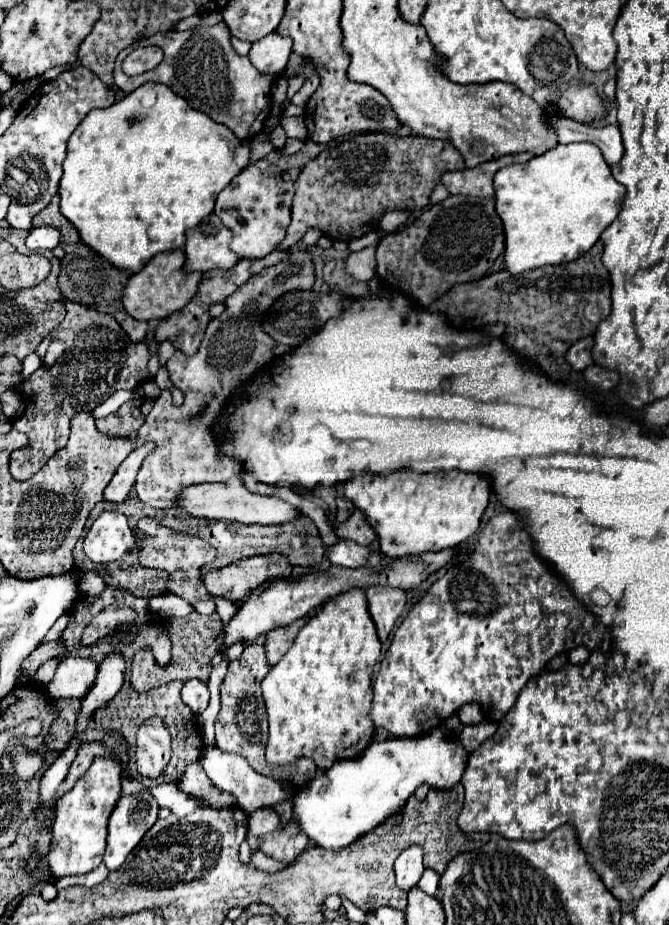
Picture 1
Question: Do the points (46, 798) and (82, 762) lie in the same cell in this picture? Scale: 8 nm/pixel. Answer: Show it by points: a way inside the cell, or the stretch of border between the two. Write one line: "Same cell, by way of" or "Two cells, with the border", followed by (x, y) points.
Two cells, with the border (54, 803), (55, 793), (63, 784), (80, 746)

